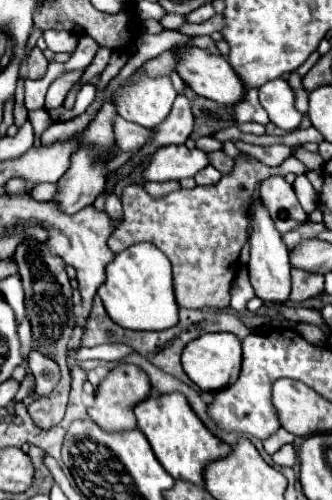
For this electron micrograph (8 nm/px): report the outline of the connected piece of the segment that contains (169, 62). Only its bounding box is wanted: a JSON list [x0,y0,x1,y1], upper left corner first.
[140,50,178,76]

